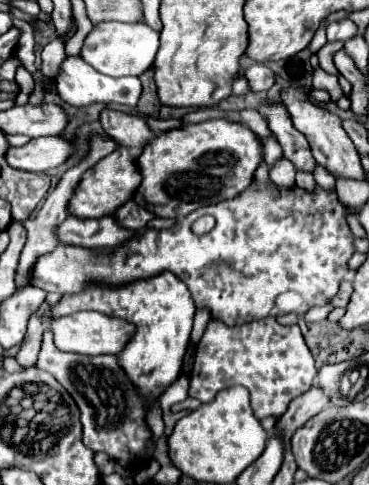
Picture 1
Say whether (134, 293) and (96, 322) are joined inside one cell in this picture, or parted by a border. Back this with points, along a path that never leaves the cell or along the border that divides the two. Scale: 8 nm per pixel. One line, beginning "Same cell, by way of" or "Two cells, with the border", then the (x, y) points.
Two cells, with the border (51, 316), (58, 318), (73, 315), (80, 311), (95, 311), (133, 324), (135, 331), (131, 340), (129, 340), (125, 348), (116, 354)

